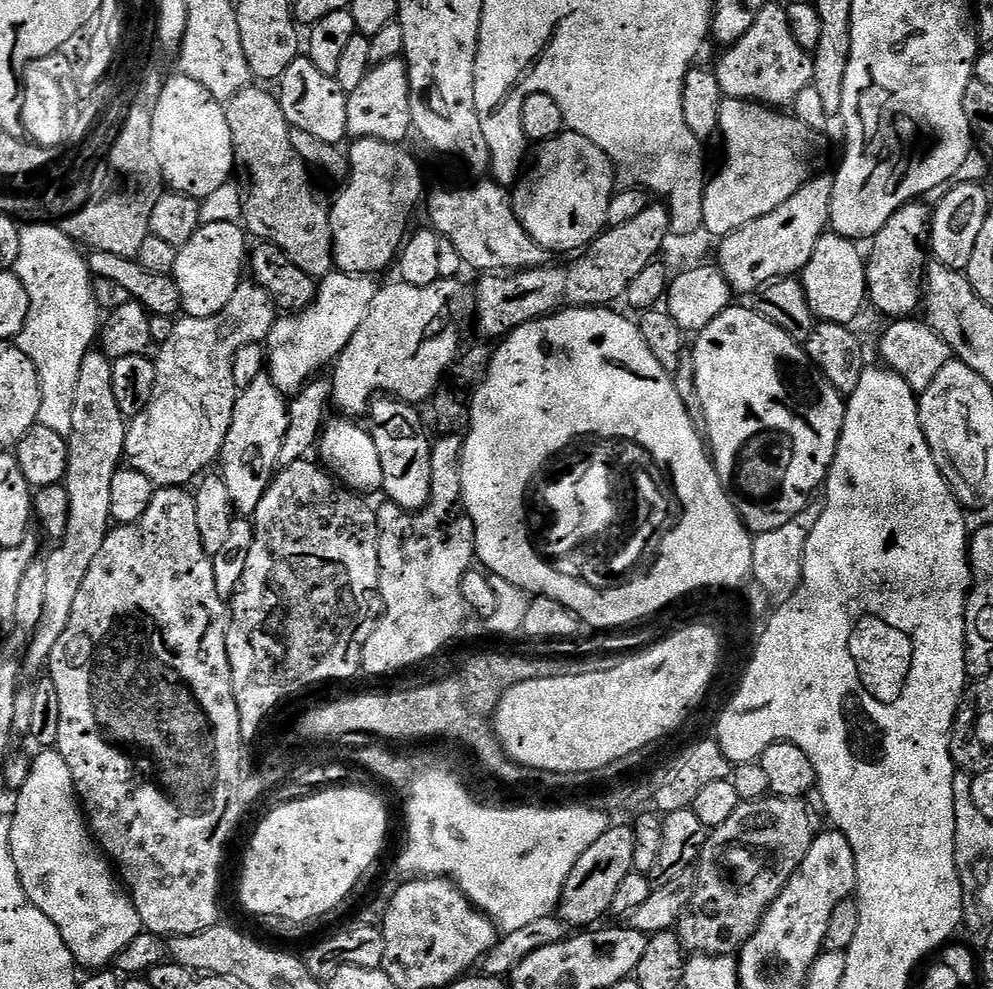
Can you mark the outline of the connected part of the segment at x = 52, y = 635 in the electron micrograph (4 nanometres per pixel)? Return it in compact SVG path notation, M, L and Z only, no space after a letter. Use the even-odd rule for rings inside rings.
M93 350L82 358L82 370L78 373L78 386L74 393L74 426L67 436L68 465L62 481L70 494L70 522L66 526L66 534L55 545L56 548L43 561L46 566L46 599L42 606L42 622L31 633L32 645L28 648L28 657L22 660L23 667L32 676L49 667L54 646L66 630L70 616L74 610L74 602L78 599L78 590L82 590L82 582L86 582L86 574L90 574L90 566L94 566L94 558L98 558L98 550L102 550L102 542L106 542L110 525L113 523L110 514L110 486L114 486L114 474L120 471L125 459L124 447L129 421L118 410L118 401L114 398L114 374L112 360L102 350Z

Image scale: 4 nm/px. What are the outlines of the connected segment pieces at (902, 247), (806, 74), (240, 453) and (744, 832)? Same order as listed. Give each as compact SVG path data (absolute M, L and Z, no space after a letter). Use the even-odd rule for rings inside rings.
M909 202L905 204L904 207L896 213L895 217L889 220L886 226L882 226L882 230L876 237L874 237L870 244L870 247L872 247L872 256L870 252L870 255L867 257L866 260L866 263L868 265L868 269L866 270L866 278L868 279L868 300L870 301L871 307L873 304L873 306L876 307L882 315L888 316L887 318L912 318L915 317L922 308L922 281L926 275L926 259L924 260L924 252L926 256L926 245L929 243L930 240L930 228L929 225L925 223L926 212L924 216L924 208L922 205L923 203L920 202Z
M769 2L761 10L750 30L742 34L742 38L737 44L725 47L720 56L720 61L714 67L716 77L716 88L724 91L723 95L730 100L751 100L757 104L765 106L788 106L794 98L798 98L801 90L808 88L812 82L814 66L812 56L798 42L794 42L794 34L790 34L790 22L787 11L783 7L779 8L776 2Z
M259 376L237 395L234 418L220 451L218 475L226 482L232 507L241 517L255 517L262 494L266 494L272 484L280 464L282 438L286 438L287 425L288 400L285 393L274 386L271 376Z
M769 794L763 800L741 802L722 826L709 831L694 868L696 887L678 925L680 940L689 953L739 953L816 841L818 827L812 819L807 799Z

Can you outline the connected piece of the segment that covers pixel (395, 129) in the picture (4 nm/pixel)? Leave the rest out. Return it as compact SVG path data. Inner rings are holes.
M397 58L369 68L358 90L348 93L348 136L365 136L391 144L404 144L407 136L411 137L413 132L407 63Z

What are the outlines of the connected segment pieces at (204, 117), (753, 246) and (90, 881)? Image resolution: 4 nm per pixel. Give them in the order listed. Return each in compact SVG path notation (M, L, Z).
M176 74L163 81L160 93L151 105L153 129L150 141L153 154L158 162L158 169L164 175L165 185L173 192L181 192L193 196L195 200L204 201L218 186L229 183L233 179L232 168L237 167L234 154L234 142L230 138L230 125L226 122L224 104L215 100L205 86L199 85L183 74Z
M813 175L778 210L770 210L770 214L735 228L719 241L718 267L733 293L755 294L773 280L792 278L803 272L810 254L814 254L814 246L818 246L818 238L822 238L830 224L832 181L831 175Z
M40 750L37 753L36 760L34 756L31 761L26 782L15 793L16 812L12 816L10 834L14 866L18 866L22 890L26 890L30 902L34 902L34 906L38 906L38 910L42 910L42 914L58 926L58 934L62 934L62 942L66 942L77 965L81 969L104 970L142 931L138 910L132 904L131 896L118 883L109 857L98 847L88 827L66 758L55 750Z

